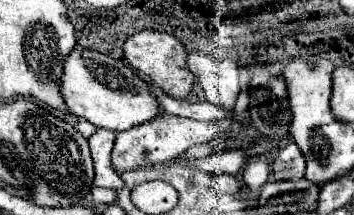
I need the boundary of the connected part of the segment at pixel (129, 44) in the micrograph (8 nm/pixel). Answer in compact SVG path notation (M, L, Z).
M142 30L142 32L138 32L138 34L134 34L126 40L124 56L130 62L130 66L134 66L138 72L142 72L146 78L150 78L166 94L170 94L178 100L186 100L186 96L190 94L192 84L194 84L194 74L186 68L186 50L184 50L184 46L172 34Z

